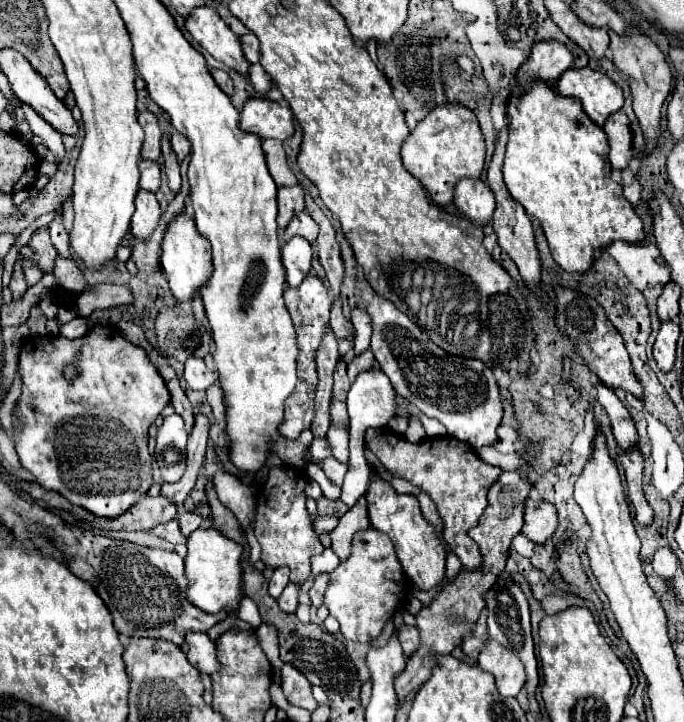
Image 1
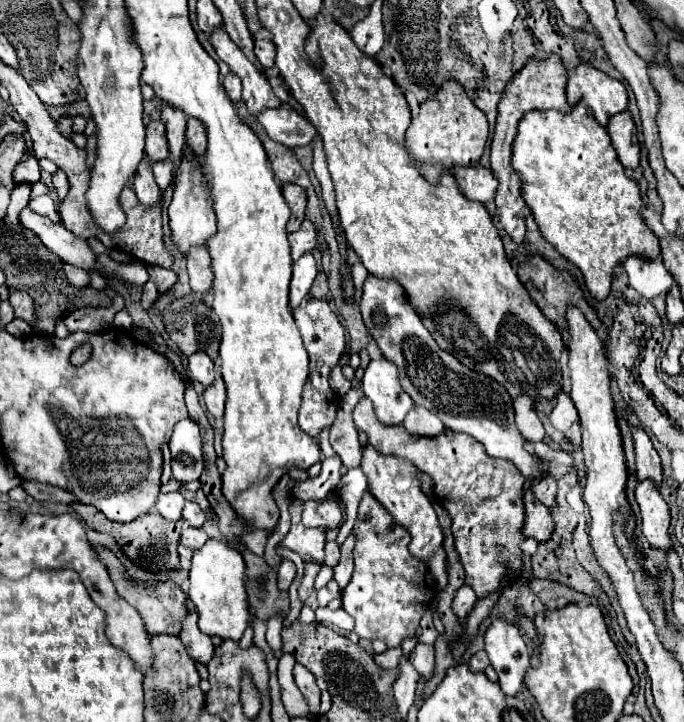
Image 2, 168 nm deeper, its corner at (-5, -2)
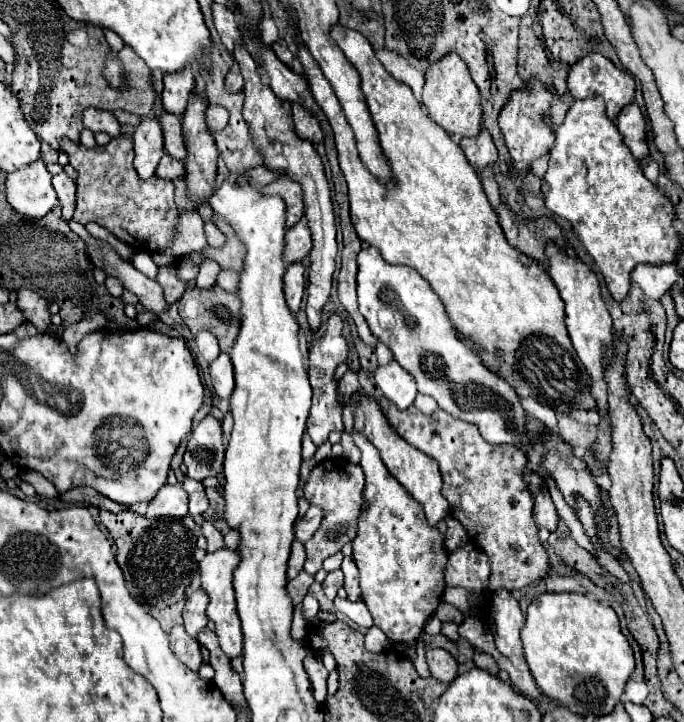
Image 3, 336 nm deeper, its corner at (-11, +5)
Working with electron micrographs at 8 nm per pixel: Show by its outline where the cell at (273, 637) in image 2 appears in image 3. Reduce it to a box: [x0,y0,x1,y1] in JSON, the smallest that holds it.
[287,572,313,604]

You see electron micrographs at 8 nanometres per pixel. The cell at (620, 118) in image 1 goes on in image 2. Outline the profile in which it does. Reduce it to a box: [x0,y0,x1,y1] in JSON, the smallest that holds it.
[607,113,639,169]

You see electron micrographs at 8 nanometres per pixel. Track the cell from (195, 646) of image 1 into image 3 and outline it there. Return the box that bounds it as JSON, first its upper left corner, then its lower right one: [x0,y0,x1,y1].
[183,588,209,636]

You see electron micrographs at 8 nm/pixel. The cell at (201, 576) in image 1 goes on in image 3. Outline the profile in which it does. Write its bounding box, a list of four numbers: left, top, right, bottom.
[199,548,243,658]

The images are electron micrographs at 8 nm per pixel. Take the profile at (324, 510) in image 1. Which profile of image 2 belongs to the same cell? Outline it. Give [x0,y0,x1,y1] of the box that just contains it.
[303,499,343,529]

